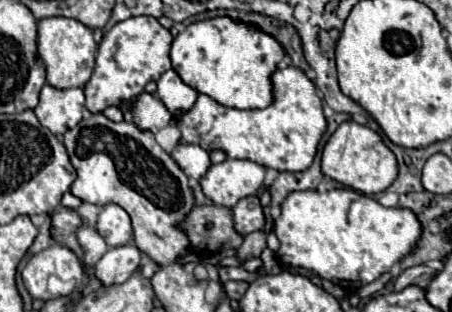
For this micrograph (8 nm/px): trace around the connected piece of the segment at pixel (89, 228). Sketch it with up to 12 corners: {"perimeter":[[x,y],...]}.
{"perimeter":[[91,223],[79,229],[85,267],[103,257],[109,247]]}

